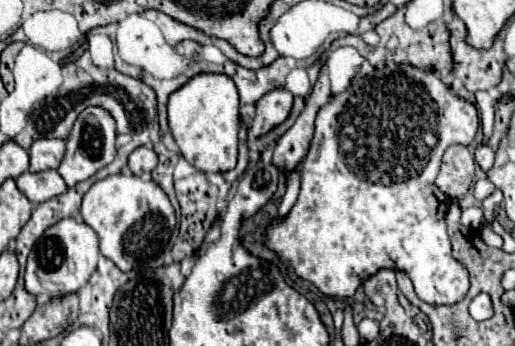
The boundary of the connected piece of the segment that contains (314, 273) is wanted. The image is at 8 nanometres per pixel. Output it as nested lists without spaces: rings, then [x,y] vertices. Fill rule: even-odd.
[[[399,65],[397,69],[389,71],[387,67],[377,69],[373,75],[365,77],[365,79],[357,79],[349,85],[349,89],[345,89],[343,93],[335,95],[319,113],[317,113],[317,121],[315,121],[315,137],[311,141],[311,149],[305,157],[303,163],[303,171],[301,171],[301,193],[297,203],[293,205],[291,213],[283,219],[283,221],[275,221],[269,229],[267,229],[267,247],[273,249],[283,261],[287,261],[295,273],[307,281],[311,281],[321,293],[329,295],[329,297],[339,297],[339,299],[349,299],[355,295],[357,287],[371,275],[375,275],[379,269],[387,267],[387,269],[399,269],[405,271],[415,287],[415,293],[429,305],[453,305],[457,301],[461,301],[465,297],[465,293],[469,291],[469,273],[465,269],[463,263],[459,263],[457,259],[452,257],[451,243],[447,237],[447,225],[445,225],[445,213],[449,209],[449,197],[439,191],[435,187],[435,177],[439,173],[439,163],[441,163],[441,155],[445,153],[445,149],[449,145],[457,145],[463,143],[465,147],[473,141],[475,133],[479,129],[479,121],[477,121],[477,109],[459,99],[449,87],[443,85],[443,81],[433,73],[433,71],[423,71],[417,69],[413,65]]]

